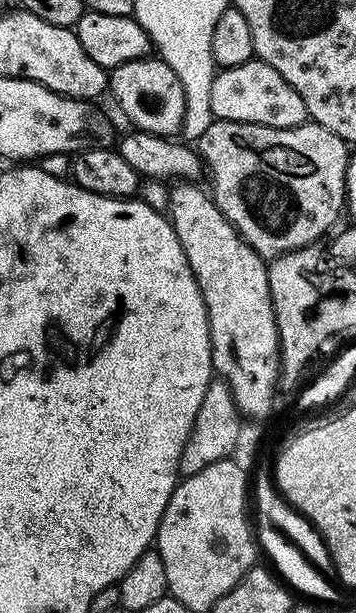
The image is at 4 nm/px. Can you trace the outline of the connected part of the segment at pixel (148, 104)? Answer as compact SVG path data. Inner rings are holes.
M145 58L111 69L110 96L111 92L113 98L120 103L125 118L132 123L133 129L167 138L175 137L179 133L186 100L182 94L182 82L178 82L178 74L174 74L174 70L170 70L164 60Z

